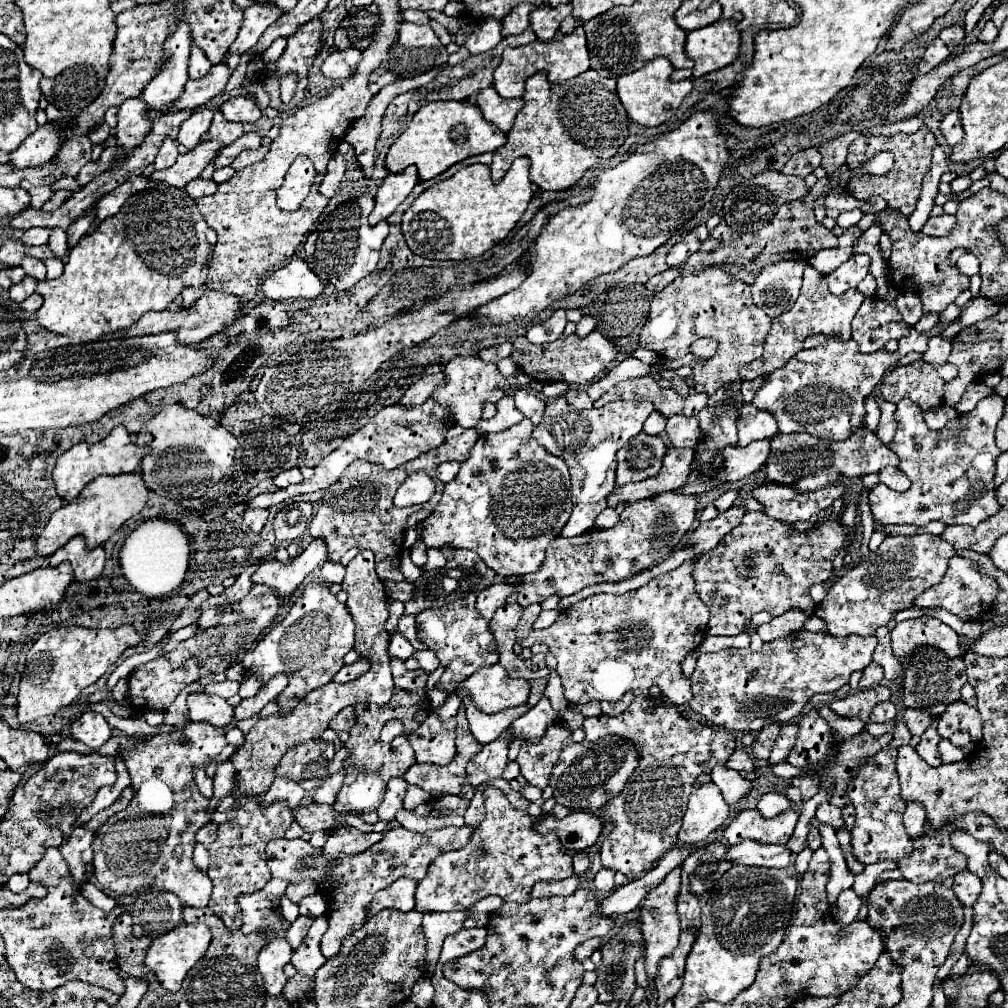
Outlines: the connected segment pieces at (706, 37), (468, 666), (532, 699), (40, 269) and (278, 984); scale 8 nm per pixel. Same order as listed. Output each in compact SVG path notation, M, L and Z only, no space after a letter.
M741 13L726 19L721 17L719 21L701 27L697 31L687 33L685 53L689 59L693 59L693 69L677 69L671 73L671 81L683 81L683 79L697 79L705 73L717 71L727 67L737 59L739 53L739 31L737 24L743 19Z
M469 593L465 599L457 599L455 603L441 609L425 609L417 617L417 637L431 651L435 651L441 661L443 675L437 681L437 689L453 693L461 681L473 675L481 667L495 665L499 661L497 645L493 633L489 629L489 621L485 621L475 609L475 595Z
M543 677L543 679L535 679L535 681L531 681L531 695L529 695L529 701L527 701L531 707L537 705L539 699L543 697L543 691L545 691L547 681L549 681L549 677Z
M25 257L23 263L21 263L21 267L23 267L23 271L29 277L33 277L37 281L45 281L45 265L43 265L43 261L33 259L33 257Z
M277 939L277 941L269 941L269 945L265 945L259 953L257 959L257 967L259 973L263 975L265 981L265 991L269 995L281 995L287 977L283 973L283 967L291 961L291 945L287 939Z

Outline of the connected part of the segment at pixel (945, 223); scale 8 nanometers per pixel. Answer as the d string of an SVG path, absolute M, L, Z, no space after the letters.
M939 215L939 217L929 217L927 223L923 225L923 233L925 235L933 235L933 237L945 237L955 225L955 217L953 215Z

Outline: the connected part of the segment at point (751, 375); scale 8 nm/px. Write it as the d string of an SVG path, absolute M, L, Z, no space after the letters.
M811 265L805 267L805 273L803 273L803 287L801 287L801 295L797 297L795 305L783 313L781 317L773 319L773 325L767 333L767 339L765 339L765 353L761 359L749 363L749 365L743 365L739 369L739 377L743 381L751 381L759 375L769 375L773 373L775 369L783 367L795 353L799 353L803 349L803 341L809 337L809 335L817 335L817 333L841 333L841 339L847 341L851 339L851 321L859 309L859 305L863 303L863 293L859 293L857 289L849 289L845 291L841 297L829 293L829 287L825 285L825 277L813 269Z

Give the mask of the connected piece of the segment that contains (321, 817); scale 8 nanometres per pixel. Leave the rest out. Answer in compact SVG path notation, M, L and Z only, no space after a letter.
M309 803L309 805L303 805L295 811L295 821L301 825L303 831L307 833L315 833L315 831L329 831L333 829L335 825L353 825L357 827L361 832L372 832L373 825L361 821L359 817L355 815L339 815L333 811L333 807L329 805L315 805L315 803Z

